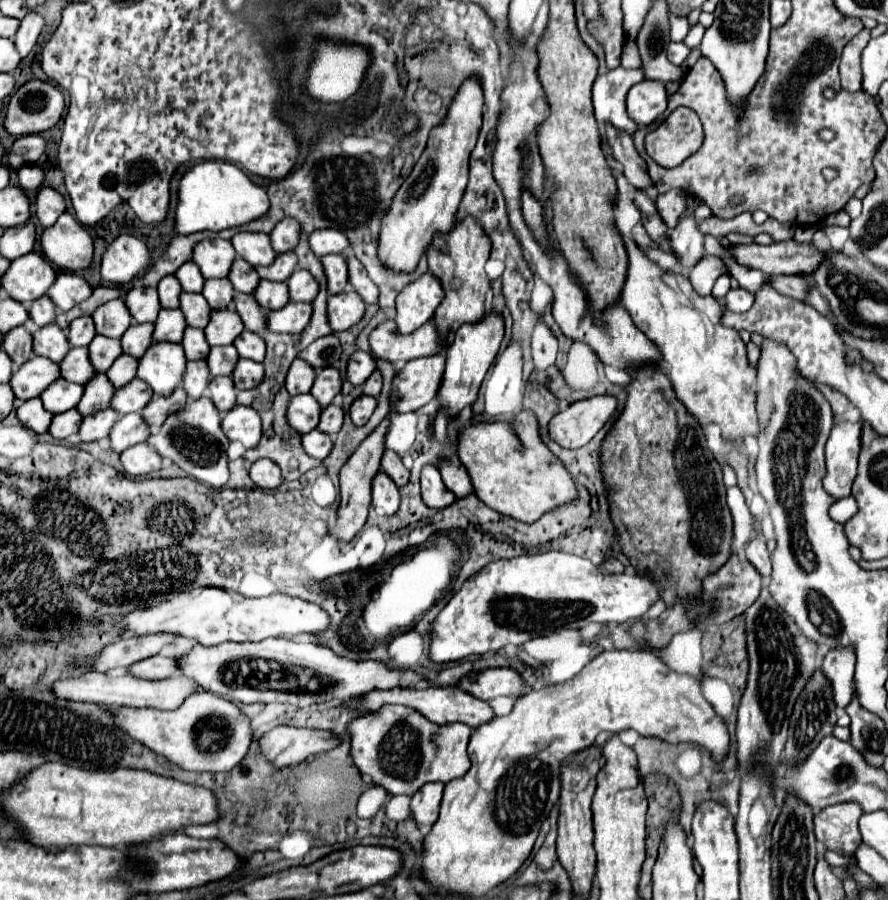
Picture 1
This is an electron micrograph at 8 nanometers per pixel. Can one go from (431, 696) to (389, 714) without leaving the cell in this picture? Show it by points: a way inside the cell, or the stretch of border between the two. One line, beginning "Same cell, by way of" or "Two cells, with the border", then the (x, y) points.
Two cells, with the border (359, 714), (378, 712), (378, 709), (381, 709), (384, 705), (400, 704), (416, 708), (424, 717), (438, 725), (460, 722), (469, 725), (473, 730)

